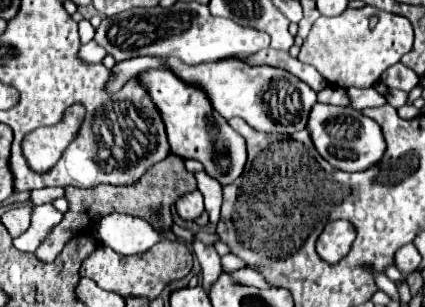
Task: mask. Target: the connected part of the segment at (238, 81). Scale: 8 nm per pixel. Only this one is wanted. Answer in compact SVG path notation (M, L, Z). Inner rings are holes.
M168 57L164 59L164 65L186 85L194 85L200 91L204 91L206 97L212 101L212 109L218 111L224 119L240 117L250 127L264 133L280 133L280 125L284 125L290 133L304 129L308 113L316 103L316 91L310 89L298 77L270 65L248 65L240 57L224 57L214 63L202 63L202 65L184 65L184 61Z

